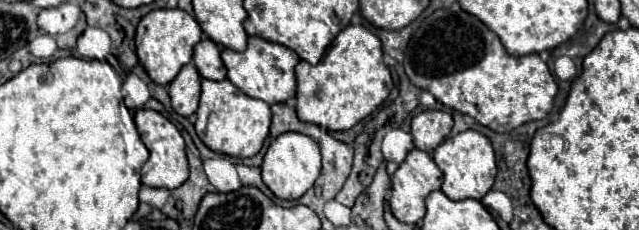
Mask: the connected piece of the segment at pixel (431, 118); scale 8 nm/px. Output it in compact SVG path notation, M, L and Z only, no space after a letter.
M423 111L411 121L411 135L417 149L433 153L453 129L453 117L445 111Z

